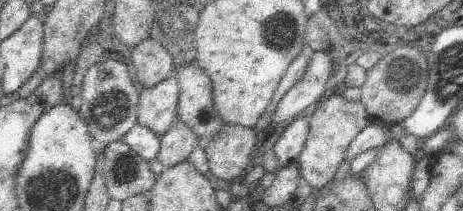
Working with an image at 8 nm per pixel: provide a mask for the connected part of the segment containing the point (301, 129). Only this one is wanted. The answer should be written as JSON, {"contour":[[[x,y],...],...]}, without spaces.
{"contour":[[[309,117],[292,120],[280,138],[273,144],[273,151],[279,160],[279,168],[296,163],[304,148],[309,133]]]}

